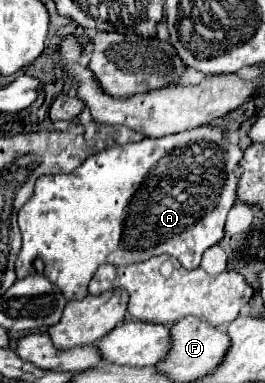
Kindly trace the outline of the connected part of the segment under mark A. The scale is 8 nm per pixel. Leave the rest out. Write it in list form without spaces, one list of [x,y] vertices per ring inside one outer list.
[[[200,126],[194,130],[186,130],[186,132],[178,132],[178,134],[170,134],[170,136],[162,136],[162,138],[144,138],[136,144],[124,144],[124,146],[112,146],[106,150],[100,150],[92,156],[88,156],[82,166],[78,166],[74,172],[70,174],[56,174],[56,176],[40,176],[34,188],[32,198],[20,208],[18,212],[18,226],[22,230],[22,250],[18,254],[16,260],[16,276],[18,278],[26,278],[30,274],[34,274],[34,260],[42,260],[44,264],[44,274],[48,280],[52,280],[66,296],[66,300],[80,300],[86,296],[88,292],[88,282],[94,276],[94,272],[98,270],[98,266],[102,264],[116,264],[116,266],[128,266],[134,262],[144,262],[152,256],[158,254],[170,254],[174,258],[180,260],[180,264],[188,270],[198,268],[200,266],[200,258],[204,254],[204,250],[208,250],[212,244],[218,244],[224,238],[224,222],[226,216],[230,212],[230,208],[236,202],[236,168],[242,160],[242,148],[236,142],[230,142],[222,128],[212,128],[212,126]]]

